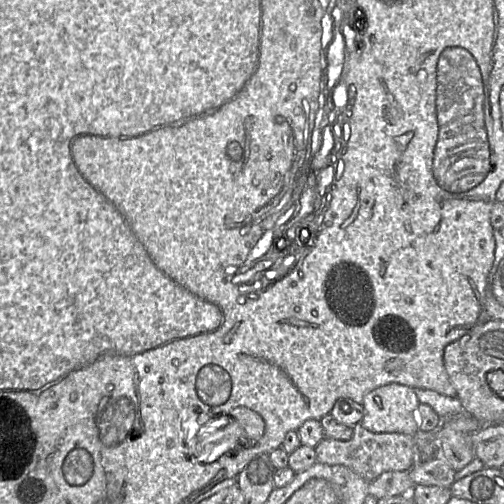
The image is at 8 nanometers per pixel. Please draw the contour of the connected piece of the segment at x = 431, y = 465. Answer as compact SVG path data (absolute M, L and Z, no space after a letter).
M442 458L417 462L409 471L410 478L415 485L439 486L450 488L455 481L456 471Z

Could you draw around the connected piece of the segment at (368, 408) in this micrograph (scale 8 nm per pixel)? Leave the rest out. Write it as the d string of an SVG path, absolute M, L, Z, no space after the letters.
M391 383L367 393L360 424L373 433L415 435L419 430L420 402L413 388Z

